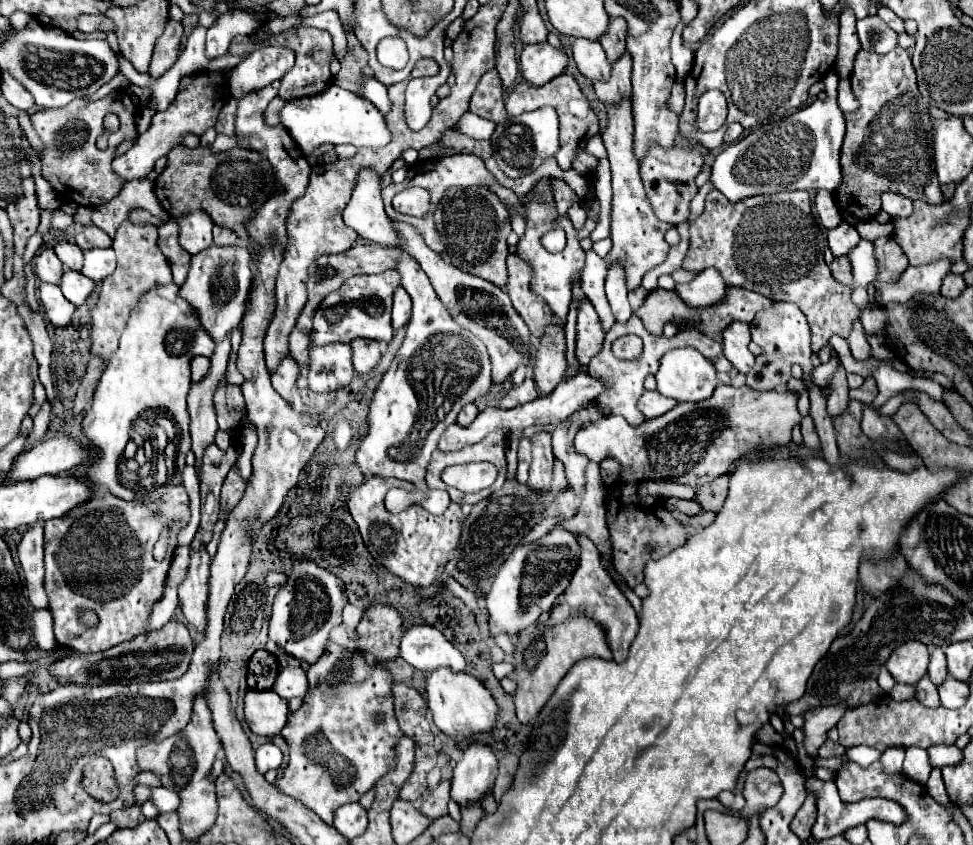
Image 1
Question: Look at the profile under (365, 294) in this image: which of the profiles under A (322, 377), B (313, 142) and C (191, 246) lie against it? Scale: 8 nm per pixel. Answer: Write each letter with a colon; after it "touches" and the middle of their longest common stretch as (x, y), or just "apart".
A: touches (329, 343)
B: apart
C: apart

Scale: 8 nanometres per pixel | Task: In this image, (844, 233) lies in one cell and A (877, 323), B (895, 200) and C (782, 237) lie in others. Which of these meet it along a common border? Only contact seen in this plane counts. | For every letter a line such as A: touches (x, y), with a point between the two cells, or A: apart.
A: apart
B: apart
C: touches (826, 239)

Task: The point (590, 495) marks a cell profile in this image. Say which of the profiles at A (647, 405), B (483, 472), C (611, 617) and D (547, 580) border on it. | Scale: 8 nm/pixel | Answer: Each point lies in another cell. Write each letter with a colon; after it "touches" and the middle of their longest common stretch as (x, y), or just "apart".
A: apart
B: apart
C: touches (592, 542)
D: touches (569, 530)

